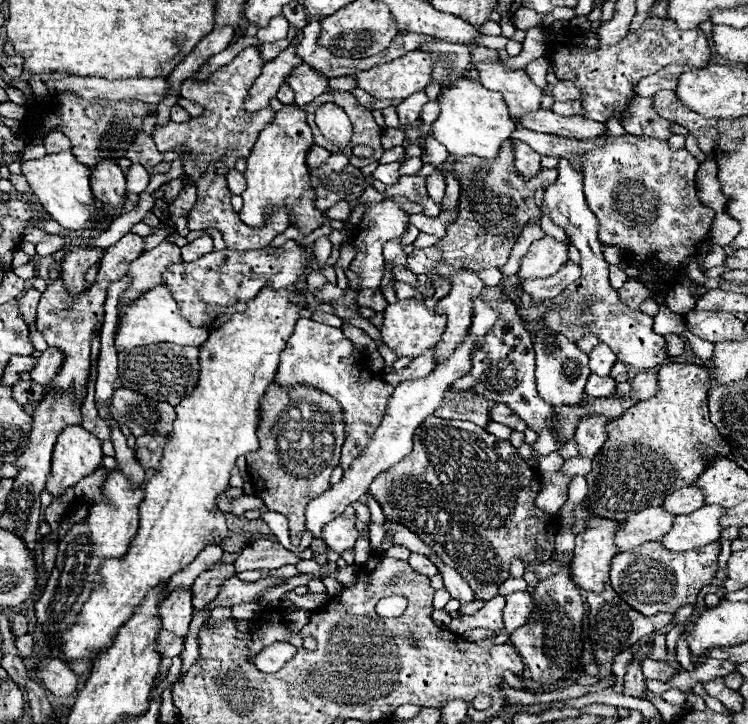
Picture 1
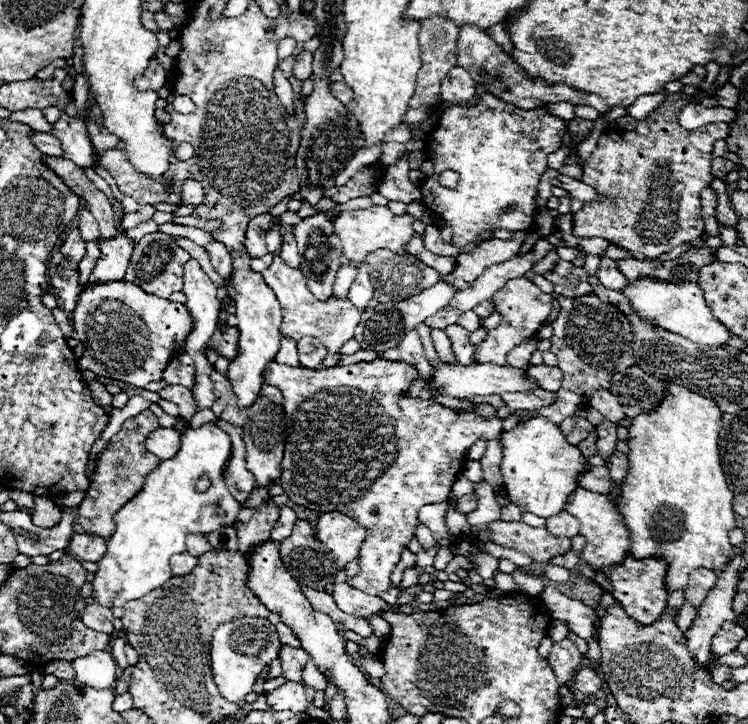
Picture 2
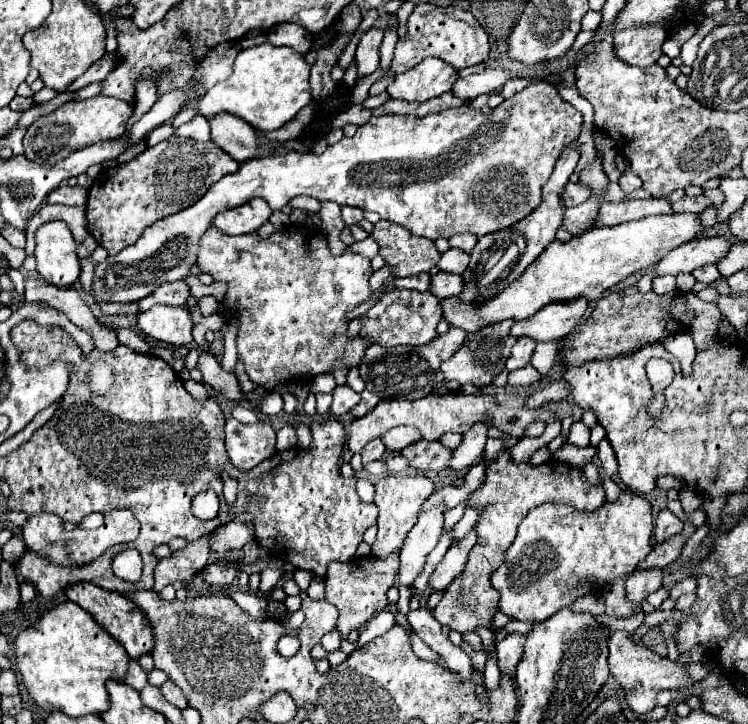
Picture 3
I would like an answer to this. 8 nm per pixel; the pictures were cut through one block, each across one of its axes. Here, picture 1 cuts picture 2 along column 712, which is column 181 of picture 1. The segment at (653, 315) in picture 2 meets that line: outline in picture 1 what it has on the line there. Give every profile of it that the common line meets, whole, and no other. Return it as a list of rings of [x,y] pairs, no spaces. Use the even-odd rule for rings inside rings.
[[[156,286],[154,290],[148,290],[146,294],[142,294],[138,302],[130,302],[130,306],[122,306],[118,328],[114,334],[114,344],[116,344],[114,348],[122,352],[134,346],[146,346],[146,344],[156,344],[156,342],[172,342],[180,346],[200,346],[202,342],[206,342],[206,338],[208,338],[206,328],[194,328],[180,316],[180,310],[170,290],[166,286]]]

